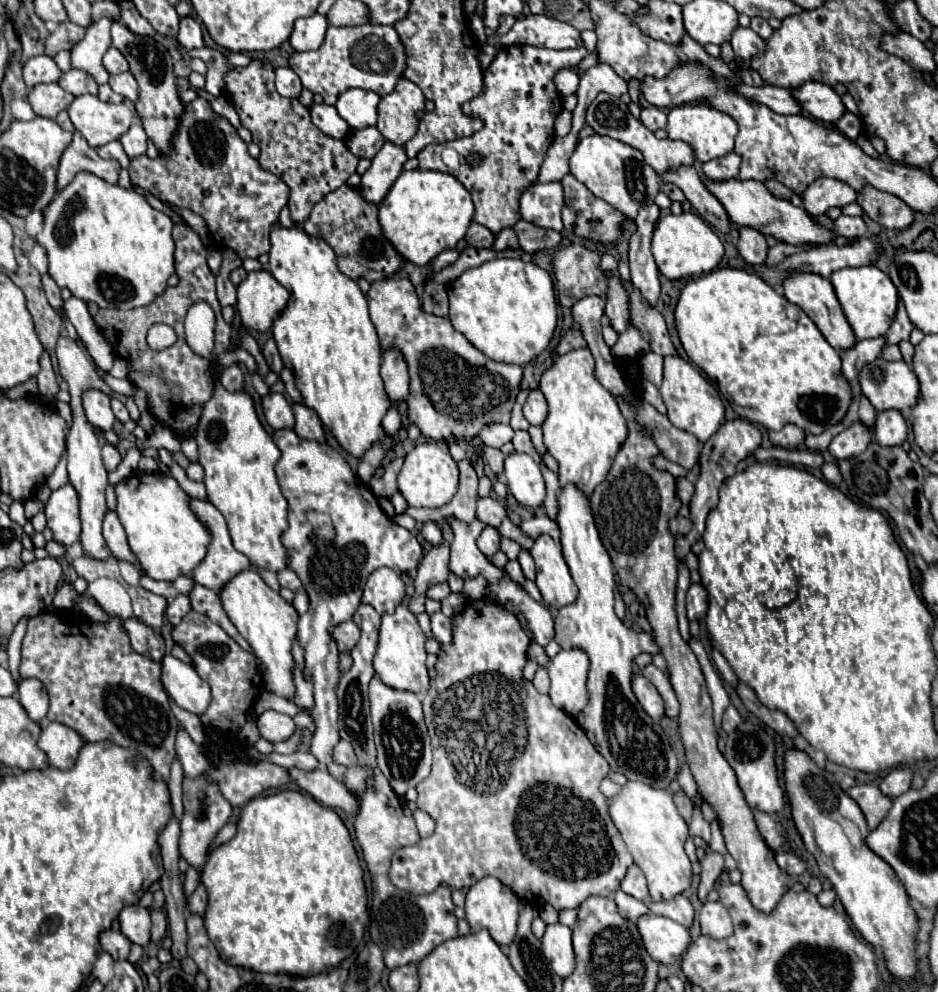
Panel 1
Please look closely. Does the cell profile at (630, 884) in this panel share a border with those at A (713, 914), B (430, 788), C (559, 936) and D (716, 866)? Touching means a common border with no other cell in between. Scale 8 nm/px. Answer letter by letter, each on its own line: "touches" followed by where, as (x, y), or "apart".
A: apart
B: touches (624, 875)
C: apart
D: apart

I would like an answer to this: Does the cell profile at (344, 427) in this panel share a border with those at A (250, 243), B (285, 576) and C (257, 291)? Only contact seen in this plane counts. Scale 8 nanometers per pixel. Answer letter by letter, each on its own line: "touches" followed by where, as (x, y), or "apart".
A: touches (269, 236)
B: apart
C: touches (285, 289)

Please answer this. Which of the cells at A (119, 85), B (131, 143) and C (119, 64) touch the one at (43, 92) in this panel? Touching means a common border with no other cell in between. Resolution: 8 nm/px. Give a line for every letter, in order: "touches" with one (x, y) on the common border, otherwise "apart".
A: apart
B: apart
C: apart

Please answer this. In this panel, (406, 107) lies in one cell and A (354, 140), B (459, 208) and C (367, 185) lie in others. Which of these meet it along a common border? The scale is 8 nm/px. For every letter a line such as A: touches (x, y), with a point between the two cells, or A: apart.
A: touches (381, 133)
B: apart
C: touches (395, 143)

